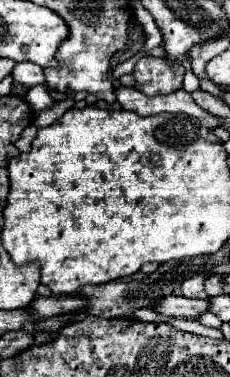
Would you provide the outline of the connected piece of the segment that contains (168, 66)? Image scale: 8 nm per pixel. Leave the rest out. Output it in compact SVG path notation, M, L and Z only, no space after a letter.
M141 57L133 69L133 77L137 81L137 89L145 95L159 95L159 93L173 93L181 89L185 69L179 61L169 61L167 57Z

